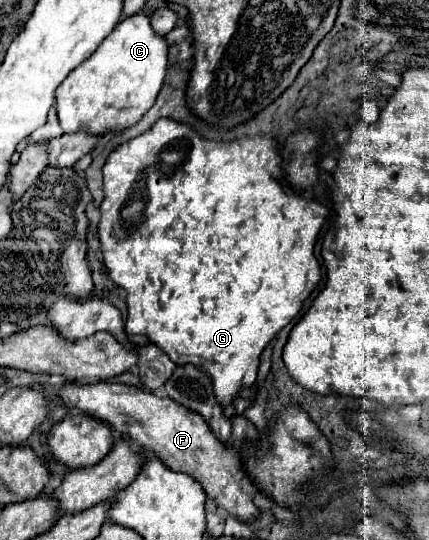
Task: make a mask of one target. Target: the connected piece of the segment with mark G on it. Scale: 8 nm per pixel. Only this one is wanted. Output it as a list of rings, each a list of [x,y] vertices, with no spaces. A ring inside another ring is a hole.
[[[159,119],[149,131],[115,147],[103,167],[105,199],[99,207],[101,211],[99,235],[103,245],[103,263],[105,269],[109,271],[109,279],[127,291],[127,307],[129,307],[127,333],[147,335],[177,365],[193,363],[203,367],[213,379],[215,395],[223,407],[229,401],[233,401],[233,397],[239,393],[241,387],[251,387],[255,383],[261,351],[281,331],[281,327],[285,327],[299,313],[303,301],[309,297],[309,293],[317,287],[321,279],[321,269],[313,255],[313,249],[317,235],[329,217],[329,209],[319,201],[305,199],[299,191],[285,187],[277,177],[273,177],[283,173],[281,161],[283,159],[279,143],[269,141],[269,137],[239,137],[235,141],[209,141],[185,123],[173,119]]]

